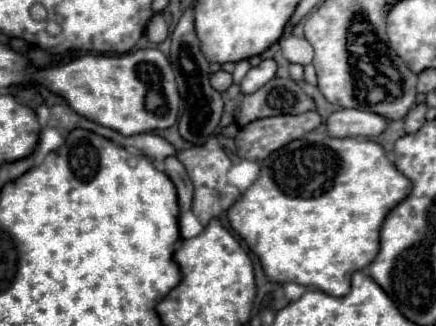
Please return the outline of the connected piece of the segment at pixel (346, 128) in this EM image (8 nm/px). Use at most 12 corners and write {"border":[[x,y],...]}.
{"border":[[340,109],[326,121],[332,137],[378,137],[384,115]]}

